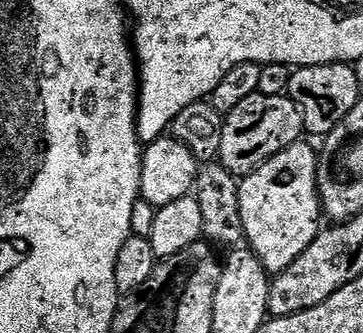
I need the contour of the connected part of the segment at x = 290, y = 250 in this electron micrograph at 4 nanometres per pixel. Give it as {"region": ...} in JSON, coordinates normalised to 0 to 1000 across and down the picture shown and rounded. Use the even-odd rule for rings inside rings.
{"region":[[[821,429],[769,453],[769,465],[736,477],[736,489],[658,544],[658,634],[675,724],[747,826],[802,802],[802,790],[857,742],[890,685],[884,592],[873,583],[879,459],[840,432]]]}

